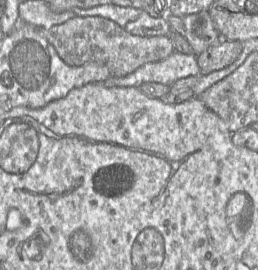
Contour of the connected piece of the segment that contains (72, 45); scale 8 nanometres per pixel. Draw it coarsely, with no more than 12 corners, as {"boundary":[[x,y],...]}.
{"boundary":[[100,16],[42,32],[67,65],[126,76],[175,51]]}

